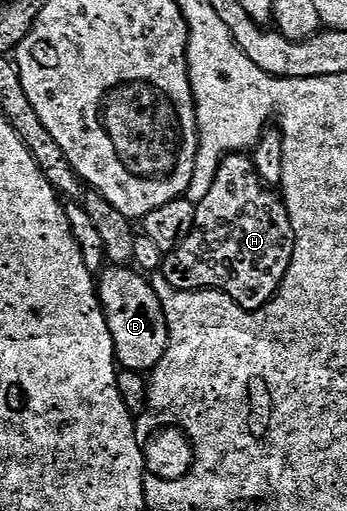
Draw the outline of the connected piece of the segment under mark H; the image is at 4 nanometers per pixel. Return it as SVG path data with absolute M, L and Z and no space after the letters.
M231 153L222 160L208 197L196 205L196 221L192 233L162 261L161 278L167 279L178 291L213 289L223 291L246 311L258 311L274 298L294 256L294 230L283 196L263 183L246 153Z

